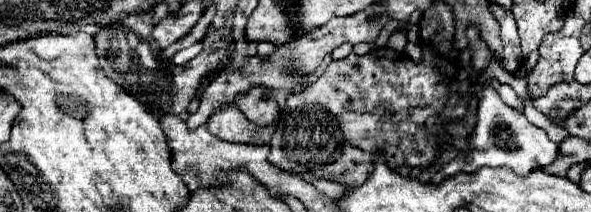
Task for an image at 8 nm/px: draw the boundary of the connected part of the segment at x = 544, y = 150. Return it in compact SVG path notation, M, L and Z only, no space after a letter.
M491 84L483 88L483 98L479 100L477 110L477 126L469 136L469 144L473 170L483 166L507 166L513 172L527 176L537 168L549 166L559 156L559 146L547 138L545 130L527 122L525 116L517 116L517 112L499 98L495 86Z

